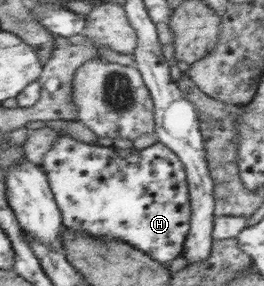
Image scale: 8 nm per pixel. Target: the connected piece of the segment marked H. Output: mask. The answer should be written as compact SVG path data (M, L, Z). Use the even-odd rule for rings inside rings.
M60 131L60 141L46 155L42 167L50 176L58 204L65 215L65 225L69 229L86 231L92 238L125 242L163 264L184 254L185 242L192 229L192 194L185 164L166 144L156 141L145 148L118 149L114 145L106 147L86 143Z

